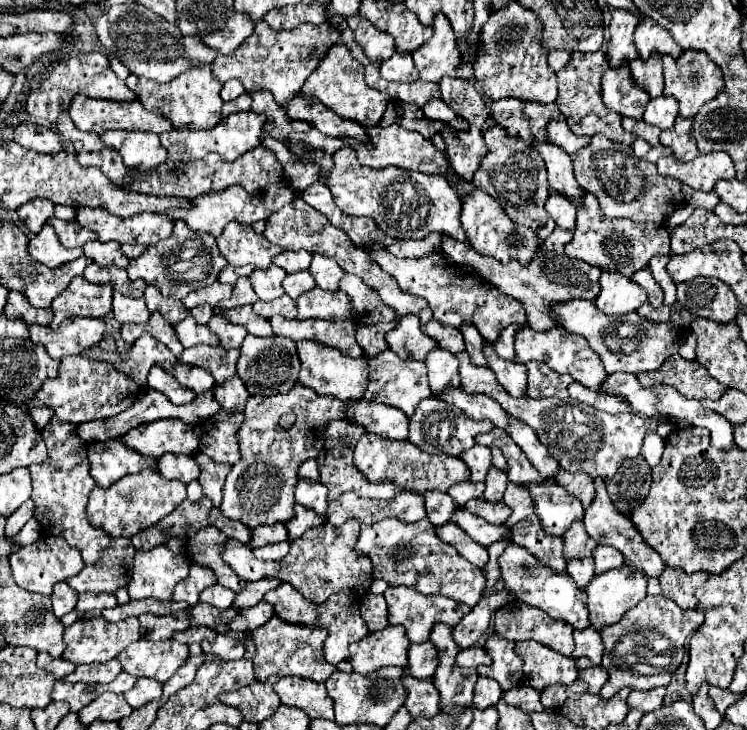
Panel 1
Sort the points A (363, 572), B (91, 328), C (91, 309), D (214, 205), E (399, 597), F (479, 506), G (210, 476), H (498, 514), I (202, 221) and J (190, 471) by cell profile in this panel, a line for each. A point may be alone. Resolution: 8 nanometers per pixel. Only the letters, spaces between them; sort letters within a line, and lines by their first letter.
A
B
C
D I
E
F H
G
J

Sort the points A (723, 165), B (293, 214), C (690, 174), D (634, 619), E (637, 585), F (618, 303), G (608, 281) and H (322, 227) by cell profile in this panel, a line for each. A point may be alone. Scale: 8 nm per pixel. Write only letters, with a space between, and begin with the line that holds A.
A C
B H
D
E
F G

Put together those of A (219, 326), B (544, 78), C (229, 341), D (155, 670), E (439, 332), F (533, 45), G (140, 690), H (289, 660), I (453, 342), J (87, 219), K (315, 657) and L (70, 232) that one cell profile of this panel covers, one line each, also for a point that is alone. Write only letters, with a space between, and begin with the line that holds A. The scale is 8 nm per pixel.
A C
B F
D
E I
G
H K
J
L

